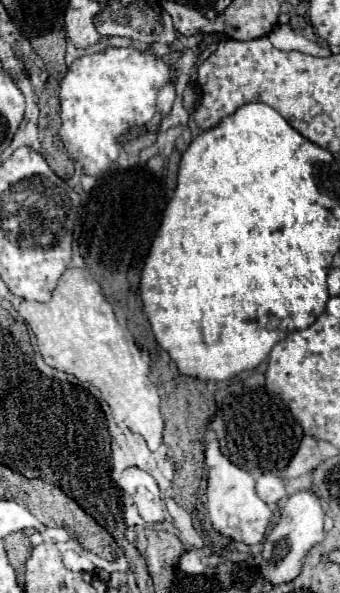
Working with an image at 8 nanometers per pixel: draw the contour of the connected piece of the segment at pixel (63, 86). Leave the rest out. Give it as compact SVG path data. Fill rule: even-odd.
M132 47L126 49L106 49L104 53L84 55L82 59L74 61L60 83L60 103L62 103L62 127L60 139L74 161L78 161L88 175L100 175L108 169L118 157L118 137L128 131L132 125L146 125L156 111L156 97L160 87L170 81L170 67L154 55L136 51Z

